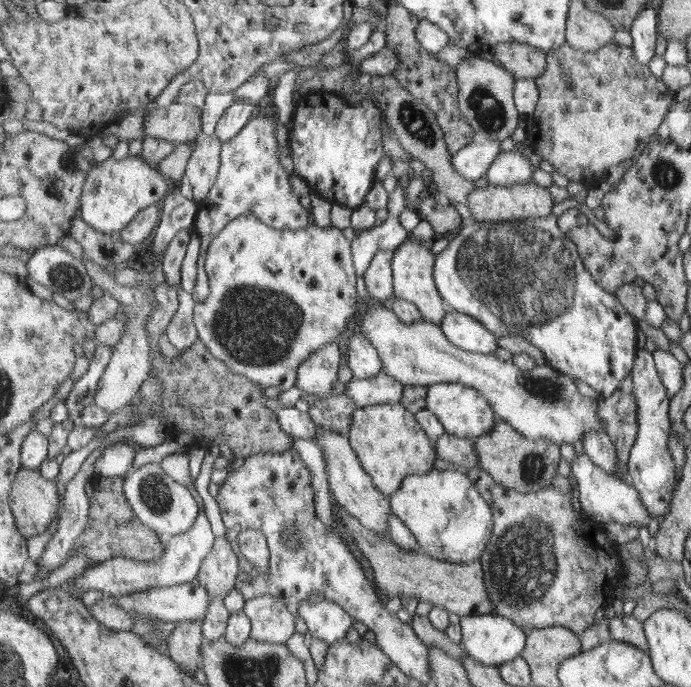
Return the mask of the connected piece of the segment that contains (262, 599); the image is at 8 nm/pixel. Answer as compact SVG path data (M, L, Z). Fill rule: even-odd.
M269 593L246 601L252 637L259 642L285 643L295 634L295 620L286 601Z

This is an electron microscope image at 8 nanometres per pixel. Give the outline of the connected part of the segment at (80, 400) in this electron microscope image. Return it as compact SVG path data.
M96 343L96 351L88 372L78 379L66 401L70 418L79 423L83 410L96 404L99 382L109 365L114 347Z

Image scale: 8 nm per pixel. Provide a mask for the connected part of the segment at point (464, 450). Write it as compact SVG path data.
M445 431L437 441L438 456L455 464L458 469L480 468L480 456L475 452L475 439L464 438Z

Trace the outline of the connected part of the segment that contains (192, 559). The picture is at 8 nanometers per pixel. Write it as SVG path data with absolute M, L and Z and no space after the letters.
M199 508L196 524L187 532L166 536L164 539L163 556L147 563L131 558L116 556L111 560L98 563L76 576L74 582L79 589L89 592L91 589L102 591L105 595L128 595L136 591L146 591L154 587L171 587L190 583L197 576L202 562L214 547L215 534L211 530L211 522L205 516L204 508Z

